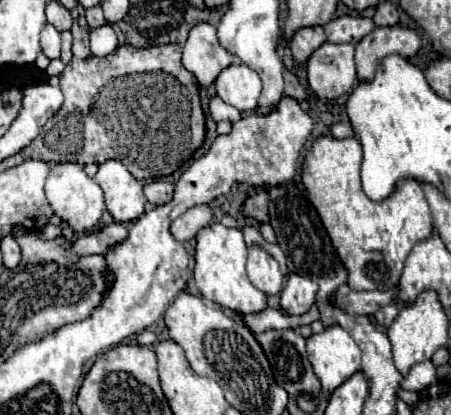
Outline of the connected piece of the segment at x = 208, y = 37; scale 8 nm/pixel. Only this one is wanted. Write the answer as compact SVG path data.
M198 23L190 29L188 41L182 53L182 65L198 79L200 87L210 87L222 69L226 69L234 57L220 47L216 39L216 27Z

